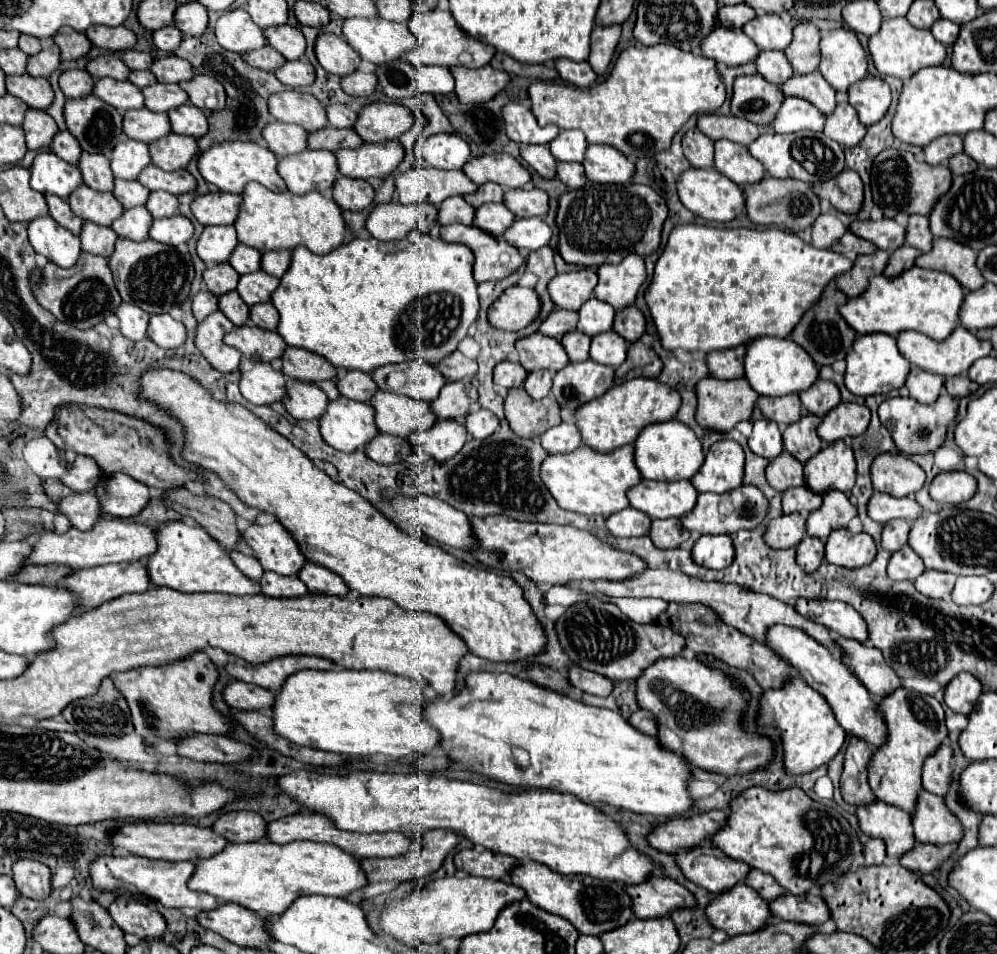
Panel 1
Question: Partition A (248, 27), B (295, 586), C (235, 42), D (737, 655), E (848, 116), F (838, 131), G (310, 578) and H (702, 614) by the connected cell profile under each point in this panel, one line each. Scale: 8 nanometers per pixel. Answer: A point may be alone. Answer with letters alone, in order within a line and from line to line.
A C
B
D H
E F
G

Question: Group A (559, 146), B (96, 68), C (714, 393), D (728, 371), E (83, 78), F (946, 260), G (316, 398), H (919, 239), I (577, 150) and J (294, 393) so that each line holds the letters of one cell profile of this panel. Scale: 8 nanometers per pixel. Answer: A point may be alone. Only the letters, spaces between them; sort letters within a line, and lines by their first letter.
A I
B
C
D
E
F
G J
H

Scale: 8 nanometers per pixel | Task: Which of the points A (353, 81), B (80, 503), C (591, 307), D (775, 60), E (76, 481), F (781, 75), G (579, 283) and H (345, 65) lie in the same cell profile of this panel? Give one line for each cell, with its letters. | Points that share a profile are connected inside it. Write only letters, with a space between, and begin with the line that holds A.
A
B
C
D F
E
G
H

